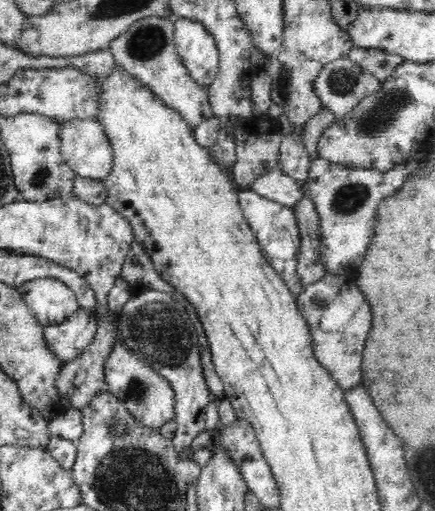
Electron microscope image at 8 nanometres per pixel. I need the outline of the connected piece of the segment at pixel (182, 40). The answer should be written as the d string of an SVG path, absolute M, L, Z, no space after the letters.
M175 20L175 43L187 73L196 84L207 89L219 70L216 41L202 24Z

